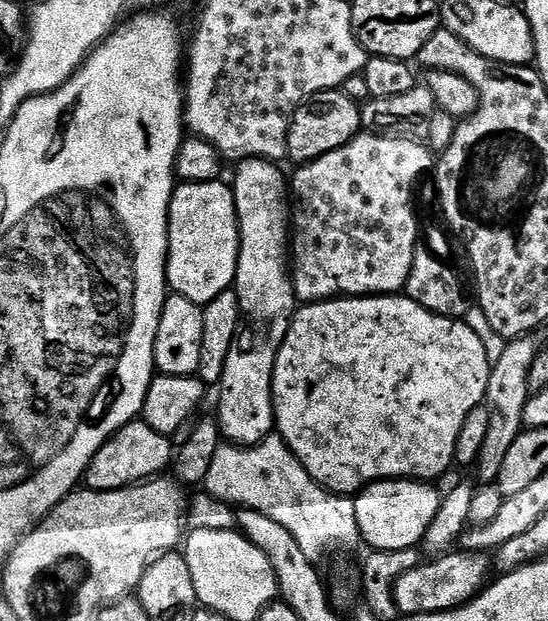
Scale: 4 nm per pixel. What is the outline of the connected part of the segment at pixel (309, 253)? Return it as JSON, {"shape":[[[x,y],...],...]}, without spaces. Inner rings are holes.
{"shape":[[[359,132],[344,148],[328,152],[316,160],[299,165],[292,174],[292,281],[294,296],[299,303],[324,302],[327,298],[343,296],[394,296],[405,291],[406,281],[412,272],[414,252],[419,245],[418,214],[414,211],[414,185],[425,170],[433,171],[436,158],[425,141],[414,136],[391,136],[389,134],[368,134]]]}

